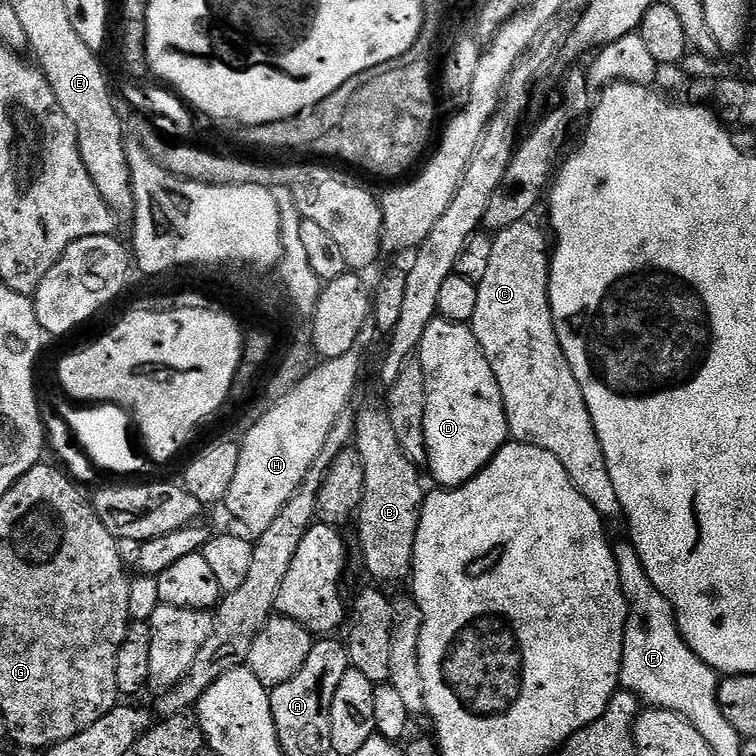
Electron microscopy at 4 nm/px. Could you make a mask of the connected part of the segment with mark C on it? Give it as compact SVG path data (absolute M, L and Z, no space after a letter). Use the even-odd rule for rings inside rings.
M521 222L509 228L501 228L491 237L492 249L488 252L488 265L484 268L484 277L478 280L477 302L470 329L500 390L499 403L508 420L509 433L517 441L535 444L537 448L543 448L551 454L563 466L568 479L575 484L577 490L595 506L596 511L607 514L611 508L617 507L614 486L608 477L604 458L600 455L600 443L592 429L588 408L578 399L562 363L560 343L556 341L556 331L552 329L552 314L548 311L550 260L546 255L546 248L544 252L535 230L530 225L531 223Z

